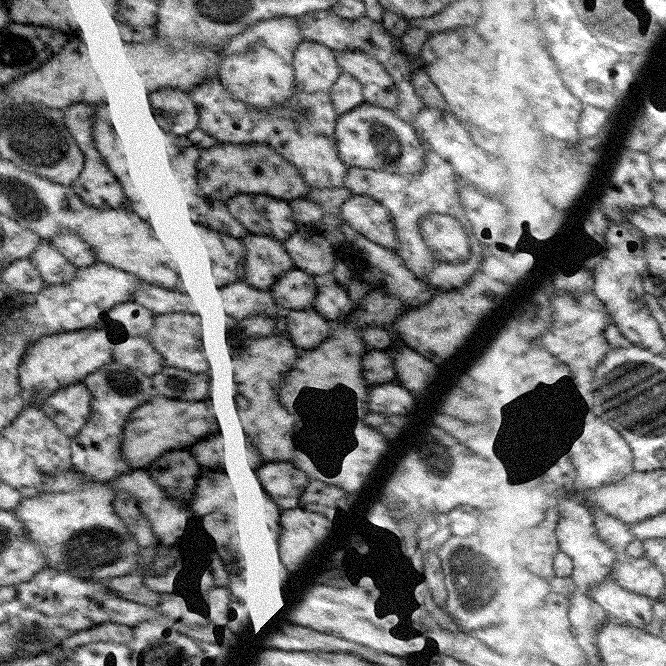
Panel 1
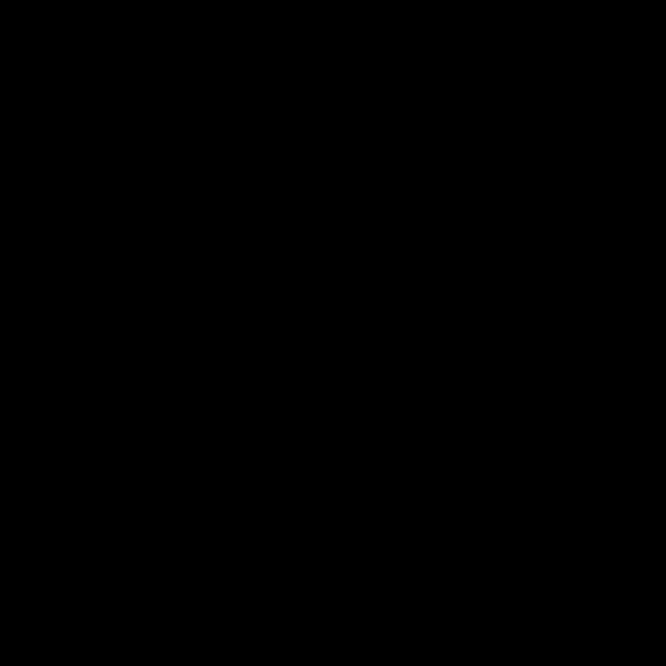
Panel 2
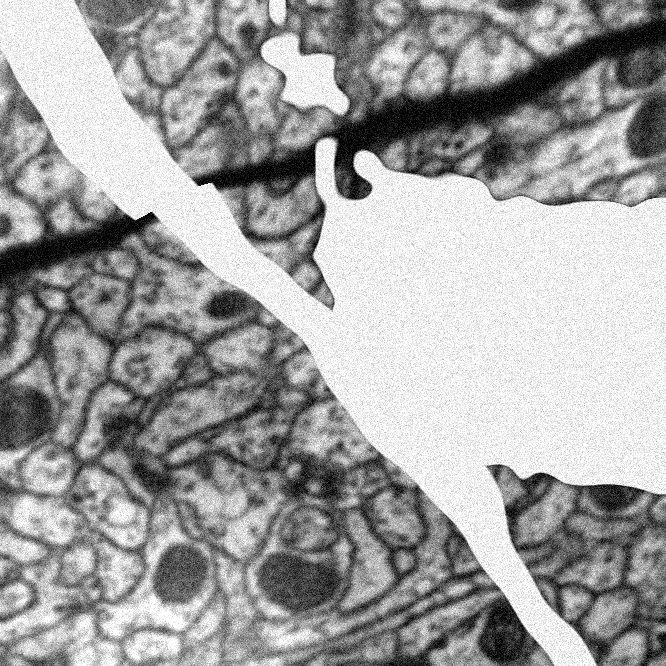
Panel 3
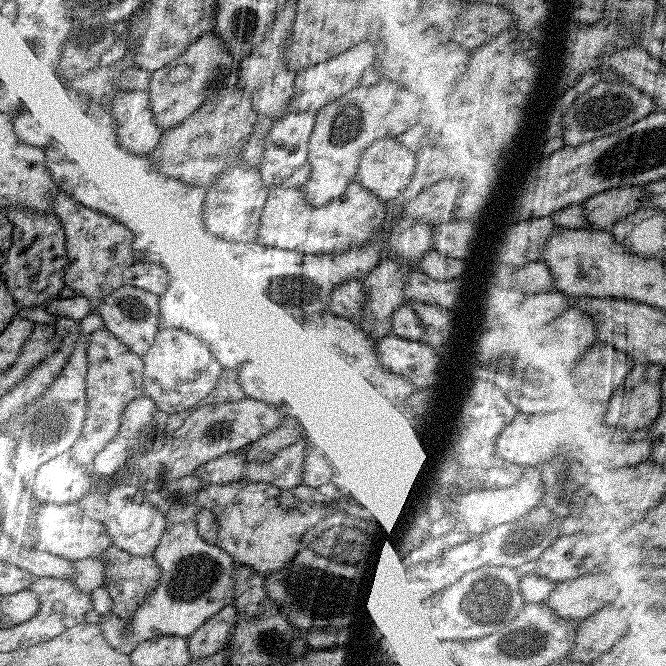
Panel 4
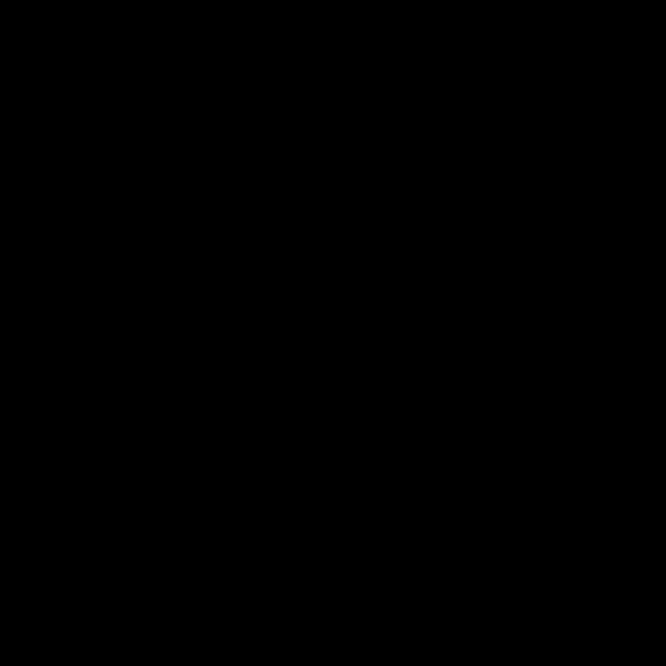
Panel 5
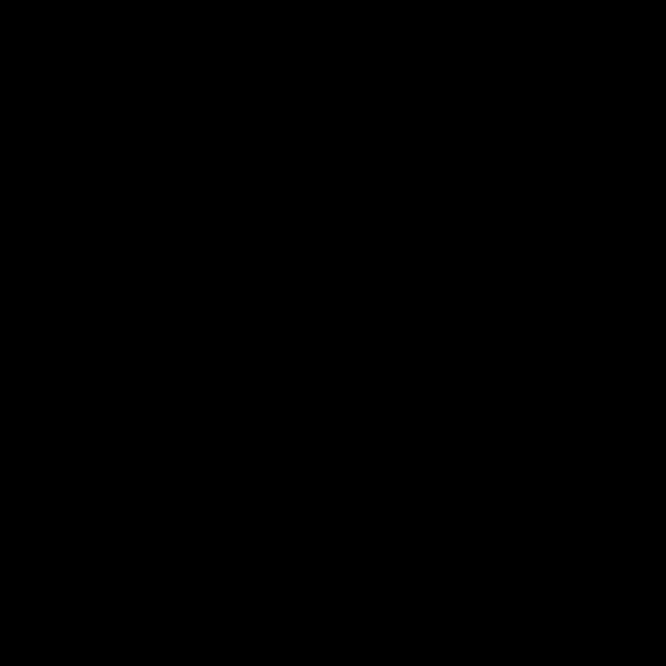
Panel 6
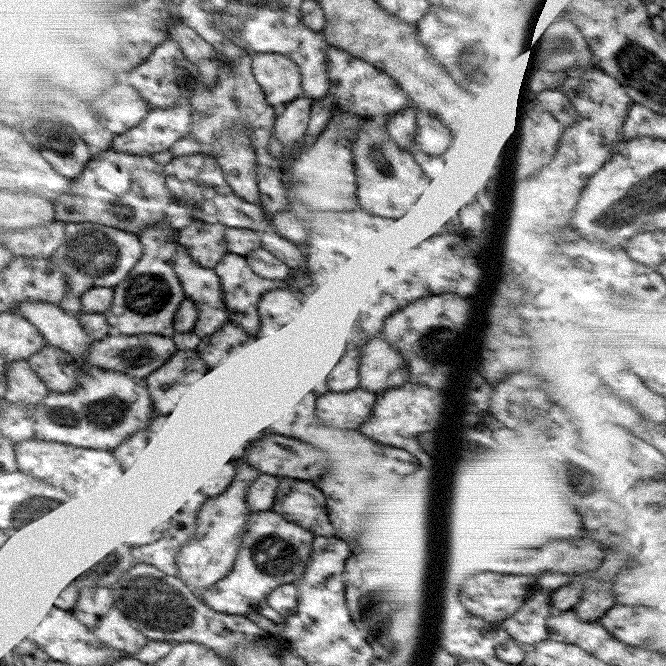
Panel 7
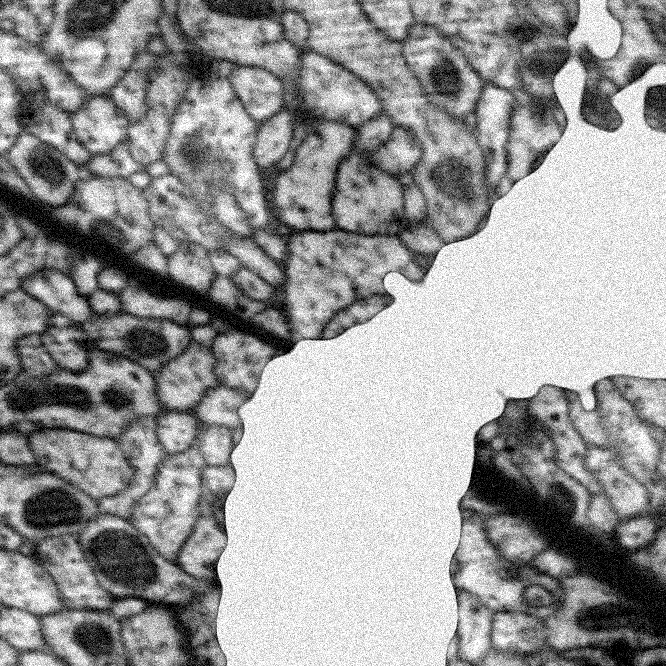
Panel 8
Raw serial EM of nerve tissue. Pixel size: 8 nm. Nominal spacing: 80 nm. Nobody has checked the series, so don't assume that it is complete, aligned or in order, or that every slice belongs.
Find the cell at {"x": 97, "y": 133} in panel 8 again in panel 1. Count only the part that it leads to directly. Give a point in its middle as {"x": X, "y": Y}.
{"x": 175, "y": 111}

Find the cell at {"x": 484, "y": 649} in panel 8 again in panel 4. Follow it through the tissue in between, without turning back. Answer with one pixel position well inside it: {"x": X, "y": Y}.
{"x": 213, "y": 635}

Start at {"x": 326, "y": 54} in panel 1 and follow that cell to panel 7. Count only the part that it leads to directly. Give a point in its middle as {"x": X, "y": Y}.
{"x": 280, "y": 79}

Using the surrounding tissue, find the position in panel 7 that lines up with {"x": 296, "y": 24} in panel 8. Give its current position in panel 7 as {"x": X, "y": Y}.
{"x": 312, "y": 14}

